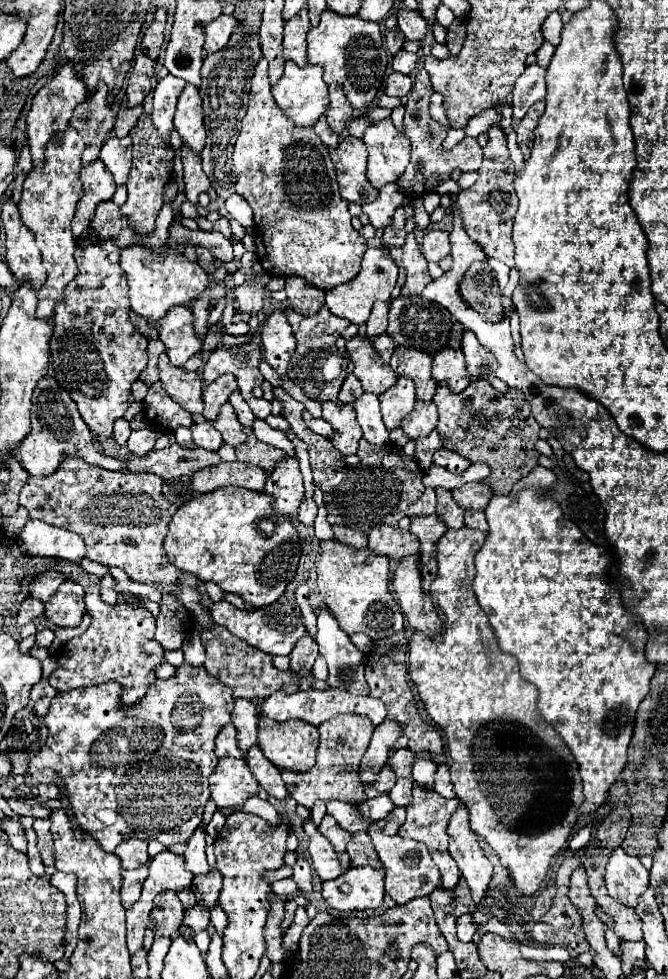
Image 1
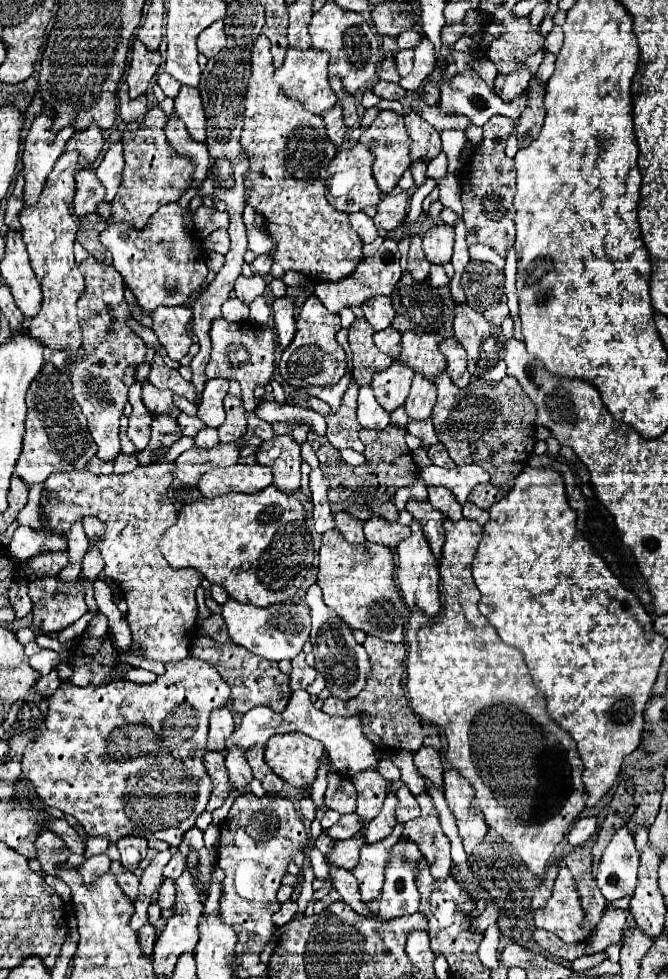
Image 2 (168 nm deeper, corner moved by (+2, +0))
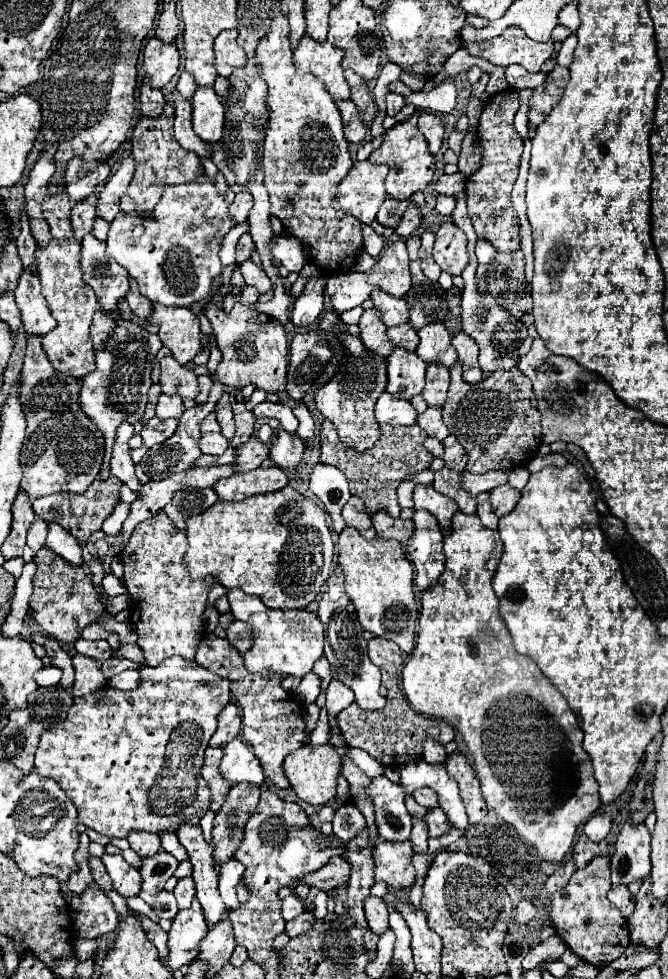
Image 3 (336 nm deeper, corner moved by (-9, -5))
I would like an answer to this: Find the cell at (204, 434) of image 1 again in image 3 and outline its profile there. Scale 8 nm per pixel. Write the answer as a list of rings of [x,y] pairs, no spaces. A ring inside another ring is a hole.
[[[208,432],[208,434],[202,434],[202,438],[200,438],[200,450],[204,454],[220,456],[226,452],[228,446],[230,446],[230,440],[224,438],[220,432]]]

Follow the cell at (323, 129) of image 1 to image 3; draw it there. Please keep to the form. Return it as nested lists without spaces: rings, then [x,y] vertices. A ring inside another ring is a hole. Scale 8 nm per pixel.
[[[338,100],[336,102],[340,114],[342,114],[342,122],[344,122],[344,138],[350,144],[360,144],[366,136],[366,126],[358,114],[358,108],[354,106],[352,100]]]

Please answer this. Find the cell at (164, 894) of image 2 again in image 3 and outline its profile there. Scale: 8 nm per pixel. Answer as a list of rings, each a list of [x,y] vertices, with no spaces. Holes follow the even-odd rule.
[[[192,876],[180,878],[176,888],[174,888],[174,896],[178,900],[178,908],[188,908],[196,896],[196,886],[192,882]]]

